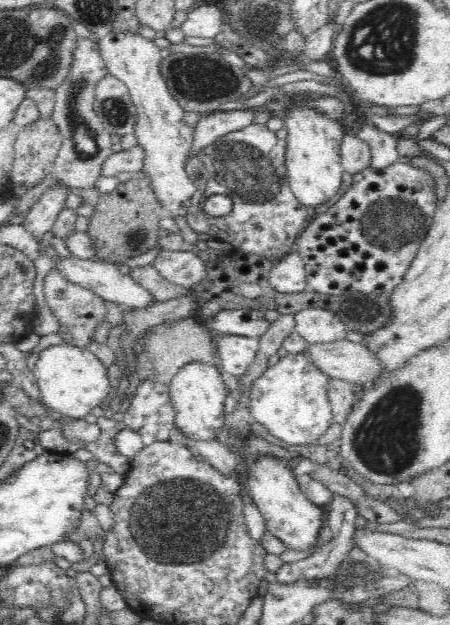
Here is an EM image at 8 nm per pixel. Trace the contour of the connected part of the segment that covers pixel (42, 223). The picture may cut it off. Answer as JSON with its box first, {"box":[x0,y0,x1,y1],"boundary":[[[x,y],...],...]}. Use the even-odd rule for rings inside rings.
{"box":[21,183,70,238],"boundary":[[[58,183],[50,187],[40,196],[40,200],[31,206],[30,213],[21,226],[38,238],[46,234],[54,227],[62,208],[66,206],[68,194],[70,190],[66,184]]]}

